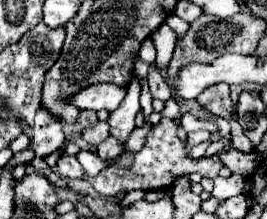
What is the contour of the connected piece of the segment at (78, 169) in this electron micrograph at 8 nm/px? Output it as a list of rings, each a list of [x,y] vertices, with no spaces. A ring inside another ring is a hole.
[[[162,117],[162,121],[150,129],[150,133],[146,137],[146,145],[142,147],[142,151],[134,153],[130,167],[120,167],[120,165],[112,163],[106,169],[102,169],[96,177],[88,177],[76,156],[68,155],[60,157],[57,167],[61,177],[70,180],[84,179],[84,181],[90,181],[100,195],[114,197],[120,191],[134,191],[134,189],[140,189],[140,191],[166,191],[166,189],[170,189],[174,185],[174,181],[178,177],[190,175],[190,173],[200,173],[202,177],[212,177],[214,179],[214,177],[218,177],[218,171],[224,167],[224,163],[220,161],[220,153],[226,153],[226,151],[232,151],[232,149],[234,149],[232,141],[228,139],[228,143],[220,151],[216,151],[214,155],[204,155],[200,159],[194,159],[186,149],[186,141],[178,137],[178,121]]]

